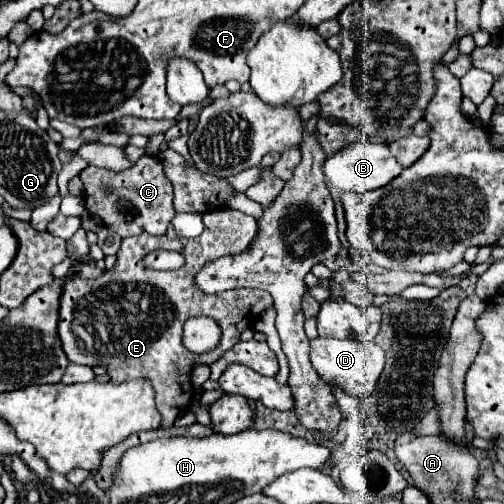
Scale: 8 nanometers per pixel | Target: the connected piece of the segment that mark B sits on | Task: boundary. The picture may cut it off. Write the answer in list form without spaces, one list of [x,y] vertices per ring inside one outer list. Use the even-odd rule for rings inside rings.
[[[357,142],[341,152],[333,154],[331,158],[325,160],[325,178],[331,186],[343,190],[343,192],[371,192],[377,188],[387,186],[395,176],[403,172],[401,164],[391,156],[389,148],[383,144],[367,144],[367,142]]]

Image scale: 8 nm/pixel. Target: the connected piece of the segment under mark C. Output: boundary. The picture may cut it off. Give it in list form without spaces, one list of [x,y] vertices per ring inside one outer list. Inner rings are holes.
[[[143,156],[137,160],[133,168],[127,172],[111,172],[97,166],[89,166],[79,174],[85,186],[85,206],[89,212],[101,216],[103,224],[117,232],[121,238],[137,236],[137,234],[165,234],[171,218],[175,216],[173,210],[173,184],[163,172],[161,160],[155,156]],[[101,184],[113,188],[109,196],[101,190]]]

